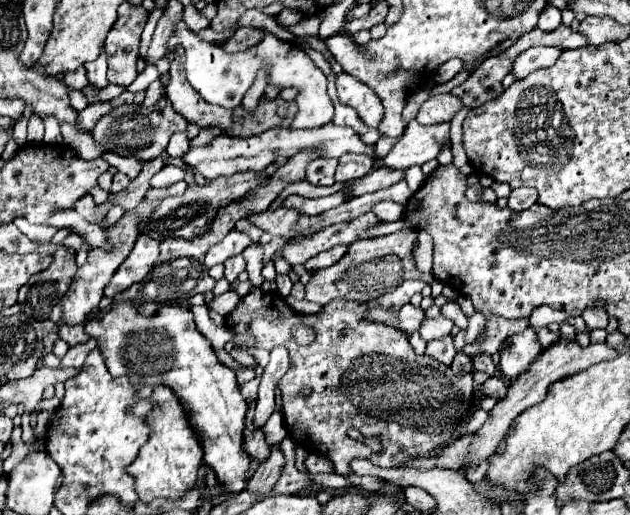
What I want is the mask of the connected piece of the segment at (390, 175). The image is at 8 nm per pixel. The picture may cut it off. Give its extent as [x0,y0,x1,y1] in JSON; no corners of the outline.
[350,167,404,197]

